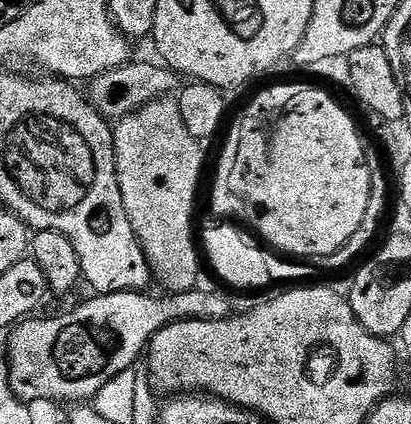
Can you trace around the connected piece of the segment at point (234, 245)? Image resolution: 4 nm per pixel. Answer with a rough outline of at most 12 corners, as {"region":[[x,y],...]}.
{"region":[[241,210],[197,228],[201,252],[231,288],[251,292],[303,272],[265,253]]}

